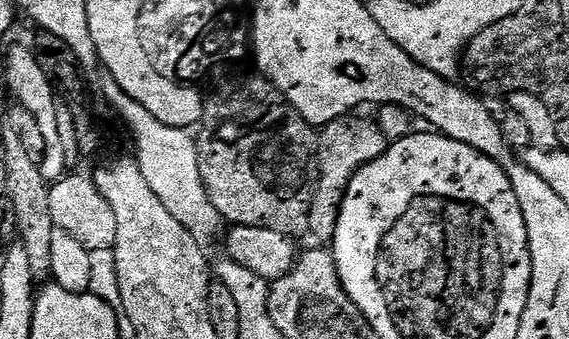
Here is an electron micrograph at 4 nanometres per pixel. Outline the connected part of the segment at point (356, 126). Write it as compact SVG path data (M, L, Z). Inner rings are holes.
M345 116L327 122L319 131L316 143L316 163L320 166L320 176L316 180L316 191L312 194L312 211L308 234L316 237L320 244L331 243L336 231L336 217L340 214L340 203L344 201L344 189L360 170L378 156L388 151L389 140L380 131L380 126L371 117Z

